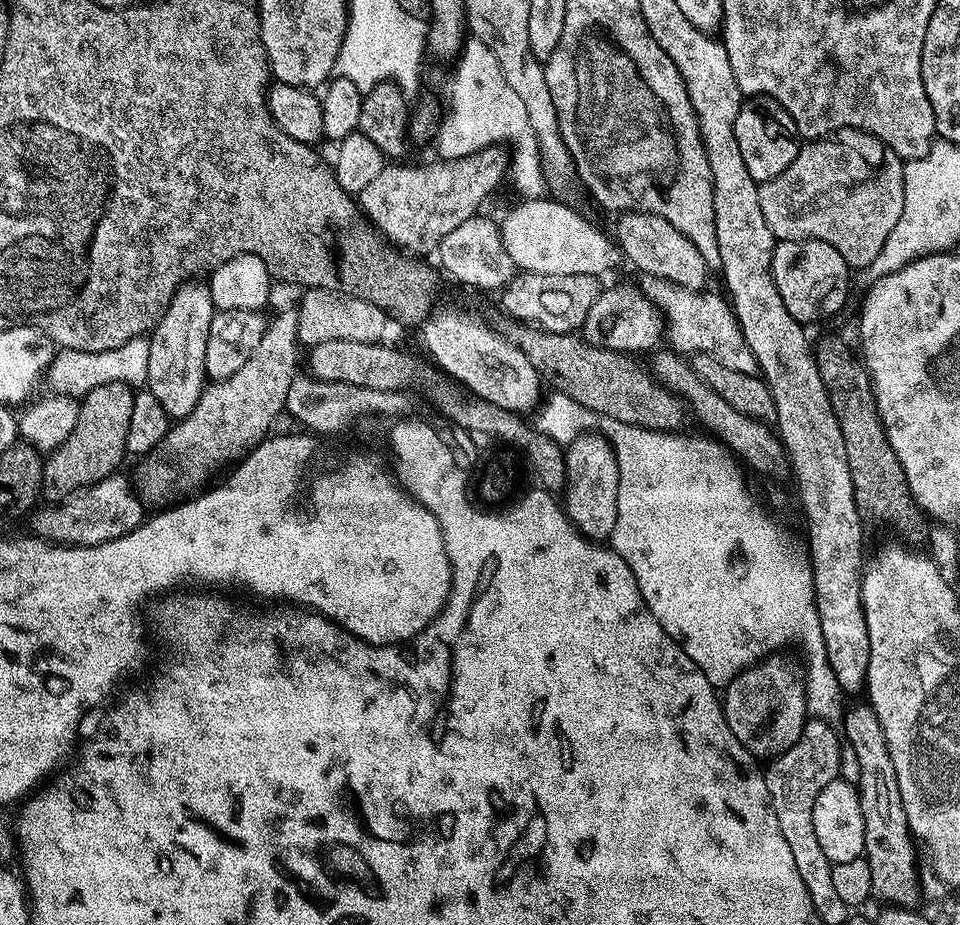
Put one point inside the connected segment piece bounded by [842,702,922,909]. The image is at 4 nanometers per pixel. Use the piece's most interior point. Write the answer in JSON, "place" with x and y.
{"place":[889,847]}

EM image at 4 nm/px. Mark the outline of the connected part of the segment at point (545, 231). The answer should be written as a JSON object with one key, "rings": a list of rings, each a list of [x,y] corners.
{"rings":[[[527,199],[499,225],[505,248],[521,273],[586,274],[600,278],[603,272],[621,263],[622,253],[609,237],[608,241],[568,205],[548,199]]]}

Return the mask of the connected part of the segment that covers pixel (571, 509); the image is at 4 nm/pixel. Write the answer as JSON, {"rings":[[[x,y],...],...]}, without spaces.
{"rings":[[[580,436],[564,452],[566,487],[562,493],[564,515],[581,536],[592,542],[609,539],[618,518],[618,462],[611,443],[600,436]]]}

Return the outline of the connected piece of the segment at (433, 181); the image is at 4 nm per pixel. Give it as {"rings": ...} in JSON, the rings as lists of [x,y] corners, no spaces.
{"rings":[[[485,150],[482,152],[476,152],[473,156],[467,156],[465,160],[443,160],[441,162],[435,162],[436,164],[428,164],[425,168],[410,168],[400,162],[388,162],[385,163],[382,174],[378,174],[378,178],[374,178],[374,182],[370,182],[370,186],[366,186],[366,190],[362,190],[358,193],[358,208],[361,213],[366,217],[369,224],[392,245],[393,248],[403,250],[405,253],[411,254],[416,258],[424,258],[427,252],[430,254],[435,253],[439,244],[442,242],[446,234],[450,233],[450,230],[455,230],[458,226],[462,226],[462,222],[466,222],[471,216],[477,215],[481,211],[480,208],[484,204],[484,199],[495,190],[500,184],[500,179],[505,179],[506,176],[506,156],[500,150]]]}

